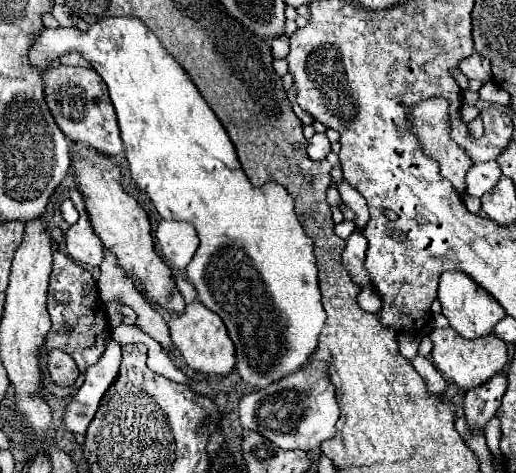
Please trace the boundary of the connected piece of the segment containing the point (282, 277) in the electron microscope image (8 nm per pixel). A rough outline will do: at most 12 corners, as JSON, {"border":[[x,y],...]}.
{"border":[[134,17],[42,29],[104,79],[132,183],[192,223],[186,267],[266,389],[326,321],[284,185],[254,187]]}

